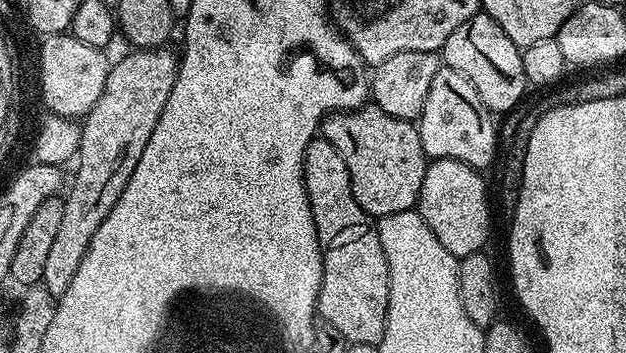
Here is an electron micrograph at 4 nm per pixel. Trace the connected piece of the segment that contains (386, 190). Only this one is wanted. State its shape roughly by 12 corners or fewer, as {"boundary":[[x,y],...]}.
{"boundary":[[376,105],[326,115],[351,193],[384,217],[416,208],[427,156]]}

